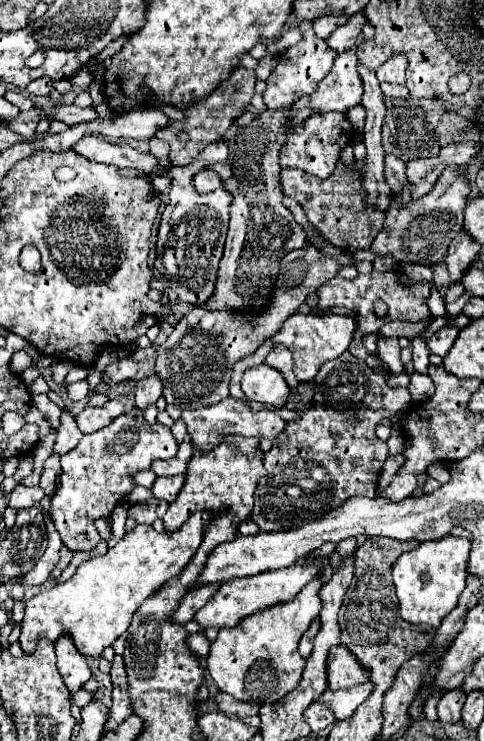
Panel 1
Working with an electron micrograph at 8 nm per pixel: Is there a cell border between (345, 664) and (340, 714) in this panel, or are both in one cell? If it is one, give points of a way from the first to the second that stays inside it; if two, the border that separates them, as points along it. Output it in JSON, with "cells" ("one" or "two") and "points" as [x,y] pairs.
{"cells":"two","points":[[327,688],[334,691],[340,689],[349,689],[353,686],[358,686],[367,683],[368,681]]}

